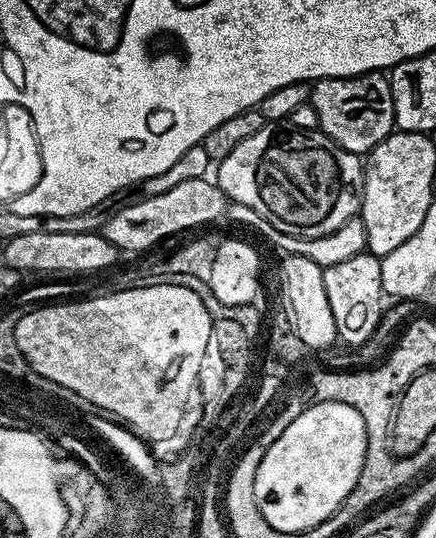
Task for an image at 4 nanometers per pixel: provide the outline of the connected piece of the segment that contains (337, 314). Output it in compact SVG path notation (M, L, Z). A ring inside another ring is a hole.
M369 251L357 253L352 259L323 268L324 291L328 291L328 307L332 307L332 319L336 319L339 338L347 346L364 343L380 323L384 312L382 297L382 263Z

